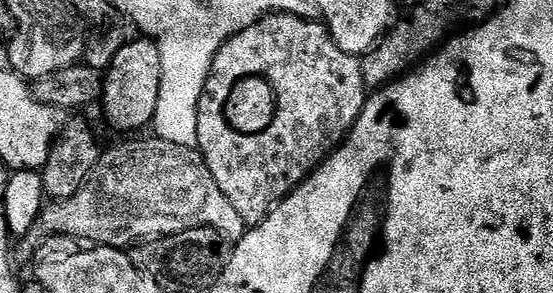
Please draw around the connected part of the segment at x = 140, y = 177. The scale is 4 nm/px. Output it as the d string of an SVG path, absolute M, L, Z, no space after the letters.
M132 138L129 144L120 144L117 148L112 148L101 155L100 160L96 164L96 169L92 172L92 177L88 179L80 187L78 194L72 196L68 200L58 200L49 203L47 207L41 211L39 218L36 220L36 225L27 236L19 241L20 252L24 256L31 257L35 249L39 248L45 240L53 236L70 236L73 241L87 242L92 246L103 246L105 248L119 248L121 250L131 249L131 244L144 244L154 240L164 240L167 236L174 234L182 234L186 230L194 230L195 228L213 228L218 230L218 234L224 237L225 241L235 242L241 240L246 231L246 225L242 222L238 212L234 210L234 206L230 206L230 202L226 199L226 194L222 194L222 190L218 190L218 182L214 182L214 174L210 174L210 170L206 166L204 159L200 157L199 151L196 148L183 148L182 146L174 146L165 140L149 138L149 140L136 140L140 138Z

